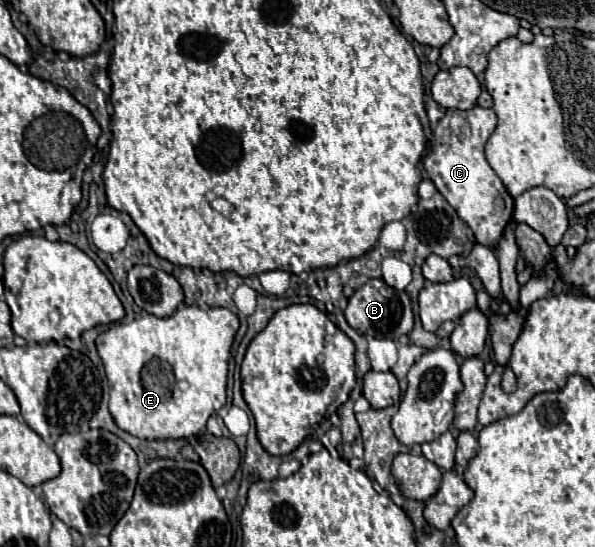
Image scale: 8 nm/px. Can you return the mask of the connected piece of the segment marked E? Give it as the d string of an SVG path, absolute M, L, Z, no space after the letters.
M182 306L178 308L172 316L166 316L166 318L158 318L158 316L140 316L128 324L114 323L106 332L102 332L98 338L96 338L96 348L98 348L98 354L104 362L104 368L106 368L106 376L108 376L108 382L110 382L110 412L112 412L112 418L114 422L130 432L132 436L136 438L190 438L194 434L198 434L200 430L206 428L206 420L216 414L224 404L226 404L226 376L228 376L228 356L231 356L232 340L234 340L234 334L238 330L238 316L232 314L228 308L208 308L208 310L202 310L198 306Z

